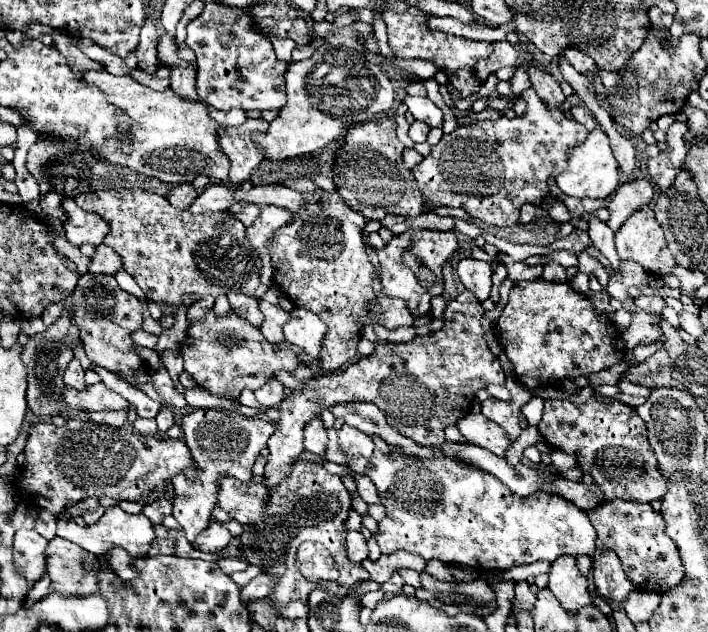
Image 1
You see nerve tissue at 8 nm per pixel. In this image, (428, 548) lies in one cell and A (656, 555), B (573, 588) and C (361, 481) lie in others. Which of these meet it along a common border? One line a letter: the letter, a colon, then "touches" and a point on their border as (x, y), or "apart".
A: touches (593, 528)
B: touches (563, 555)
C: touches (370, 481)

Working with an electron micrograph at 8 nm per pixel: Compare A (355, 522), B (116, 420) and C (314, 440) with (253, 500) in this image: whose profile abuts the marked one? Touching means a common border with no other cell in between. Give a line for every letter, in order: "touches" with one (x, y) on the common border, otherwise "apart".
A: apart
B: apart
C: apart

